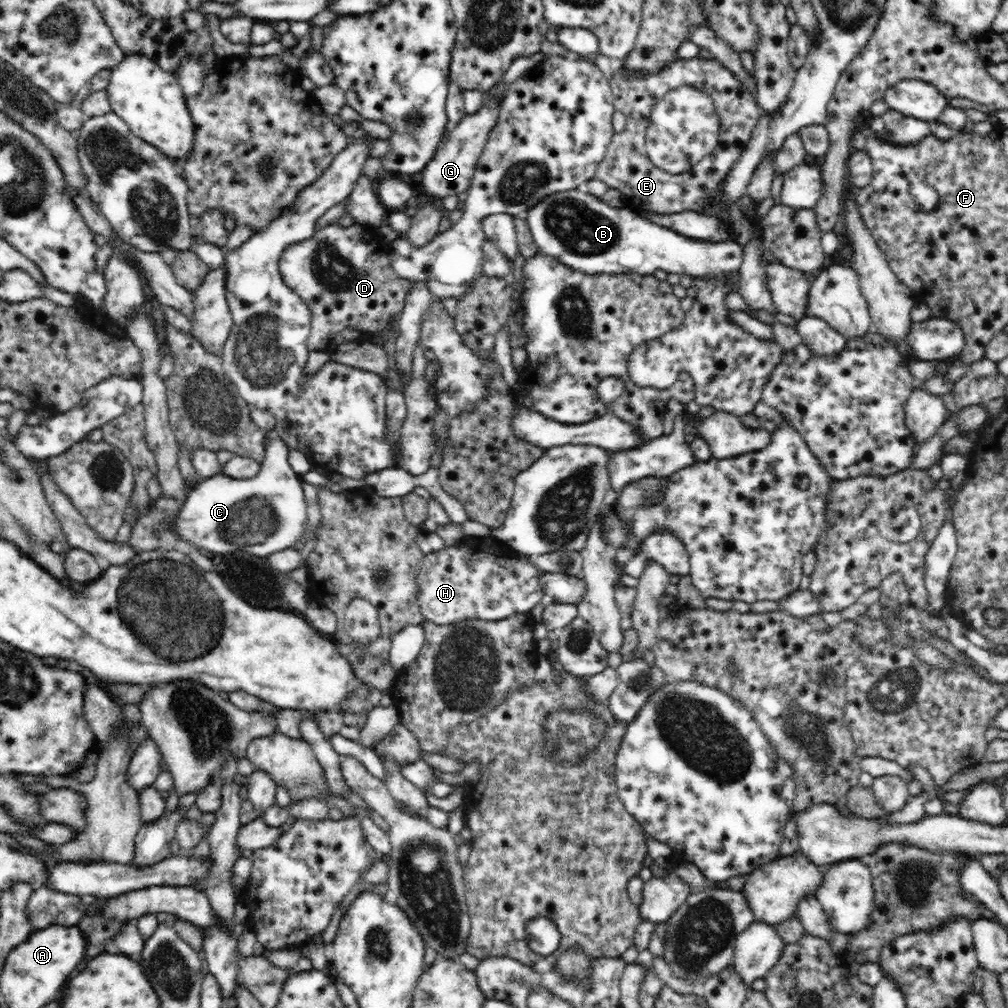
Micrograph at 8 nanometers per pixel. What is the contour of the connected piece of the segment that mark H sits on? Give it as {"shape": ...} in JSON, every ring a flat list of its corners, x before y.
{"shape":[[444,548,442,551,424,555,420,570,418,570,418,595,421,605,421,614,425,620,438,625,452,624,462,620,498,621,509,618,518,613,529,613,537,604,547,600,546,591,542,590,540,574,528,555,510,550,508,554,496,556,484,551,472,552,470,548]]}

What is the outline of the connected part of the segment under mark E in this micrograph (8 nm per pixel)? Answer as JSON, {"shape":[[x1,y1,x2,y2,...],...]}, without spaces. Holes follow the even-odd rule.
{"shape":[[699,57,678,59,657,73,645,75,626,73,626,69,621,67,613,72,609,81,615,96,616,111,620,111,626,117,626,128,623,132,614,134,595,178,606,183,609,188,620,190,626,207,631,210,651,212,660,216,696,211,724,221,724,213,720,211,714,194,744,152,754,128,763,116,754,93,718,60,705,60],[680,86,692,86,710,95,720,117,720,134,712,152,690,167,690,170,673,175,658,168,649,159,645,148,645,131,648,129,654,105,666,92]]}

